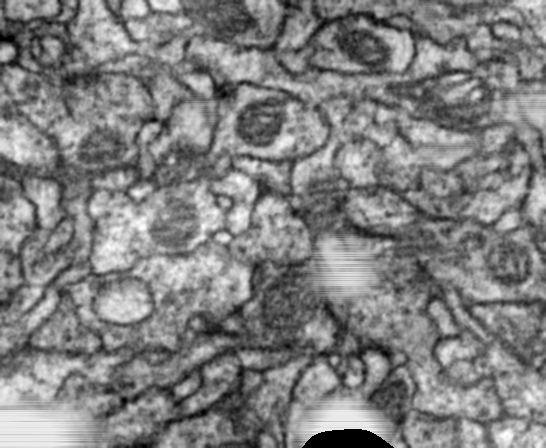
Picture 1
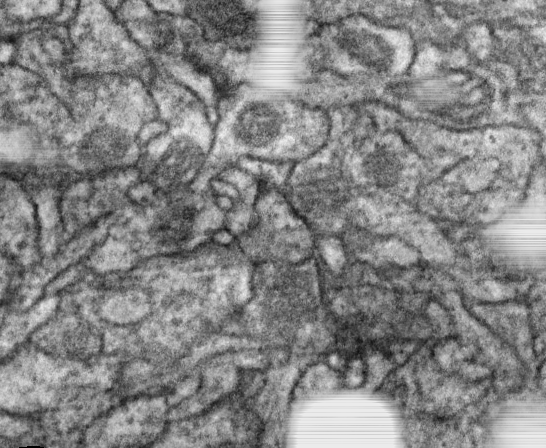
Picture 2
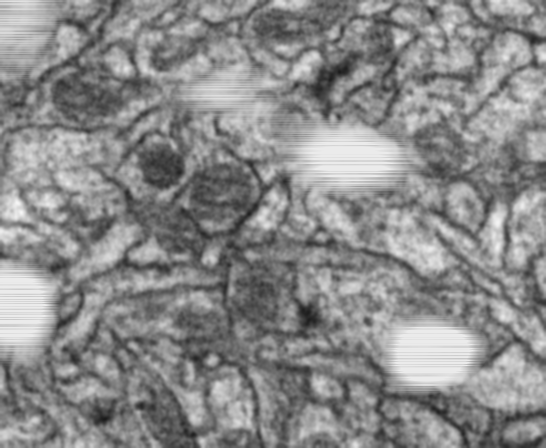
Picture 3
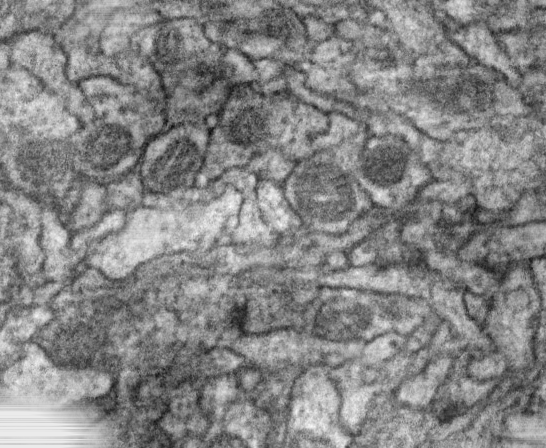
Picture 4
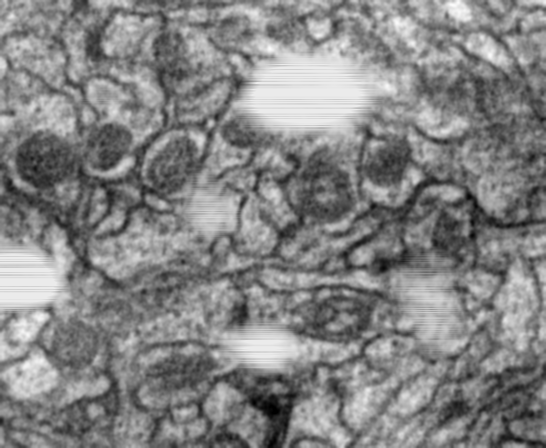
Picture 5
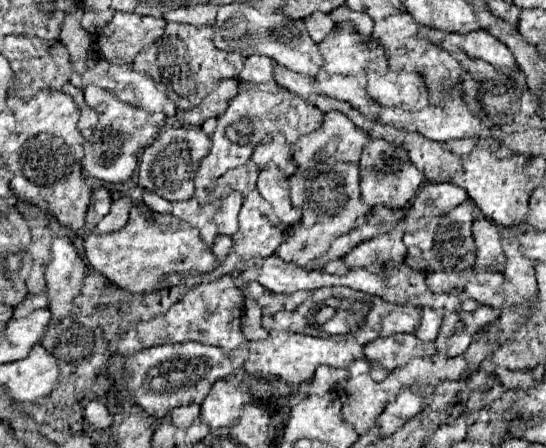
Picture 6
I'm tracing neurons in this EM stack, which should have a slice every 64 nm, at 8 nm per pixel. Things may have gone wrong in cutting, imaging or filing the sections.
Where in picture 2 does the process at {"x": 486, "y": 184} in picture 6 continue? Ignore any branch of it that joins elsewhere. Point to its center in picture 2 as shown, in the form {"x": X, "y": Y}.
{"x": 516, "y": 146}

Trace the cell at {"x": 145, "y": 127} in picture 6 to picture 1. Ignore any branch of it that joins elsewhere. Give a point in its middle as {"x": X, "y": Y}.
{"x": 104, "y": 114}

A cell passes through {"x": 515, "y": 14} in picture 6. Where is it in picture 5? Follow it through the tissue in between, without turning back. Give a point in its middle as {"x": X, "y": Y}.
{"x": 497, "y": 3}

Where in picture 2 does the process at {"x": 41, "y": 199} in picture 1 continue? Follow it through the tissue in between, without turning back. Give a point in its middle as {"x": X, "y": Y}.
{"x": 51, "y": 222}

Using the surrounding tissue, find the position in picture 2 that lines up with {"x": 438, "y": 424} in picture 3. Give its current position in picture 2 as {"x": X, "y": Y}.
{"x": 107, "y": 424}

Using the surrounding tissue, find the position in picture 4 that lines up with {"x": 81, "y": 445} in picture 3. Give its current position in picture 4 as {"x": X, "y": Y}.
{"x": 464, "y": 445}

